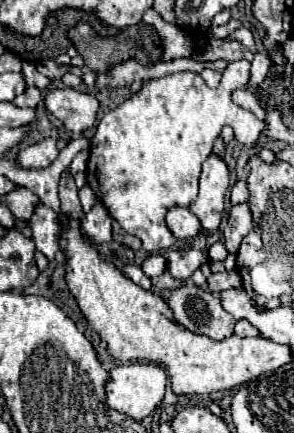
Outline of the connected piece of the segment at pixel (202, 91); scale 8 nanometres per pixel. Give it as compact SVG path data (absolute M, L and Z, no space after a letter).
M250 61L228 63L222 73L222 81L216 89L210 89L198 73L182 71L162 79L150 79L142 85L138 93L126 99L116 109L108 111L90 139L90 159L86 167L86 181L104 203L110 217L120 223L120 227L142 241L142 249L148 253L162 253L176 243L176 237L166 225L166 213L172 207L188 207L198 193L200 165L208 153L212 153L214 139L220 135L224 125L236 125L238 141L244 145L254 145L264 131L264 123L256 119L250 111L232 103L230 93L234 89L244 89L250 77Z

